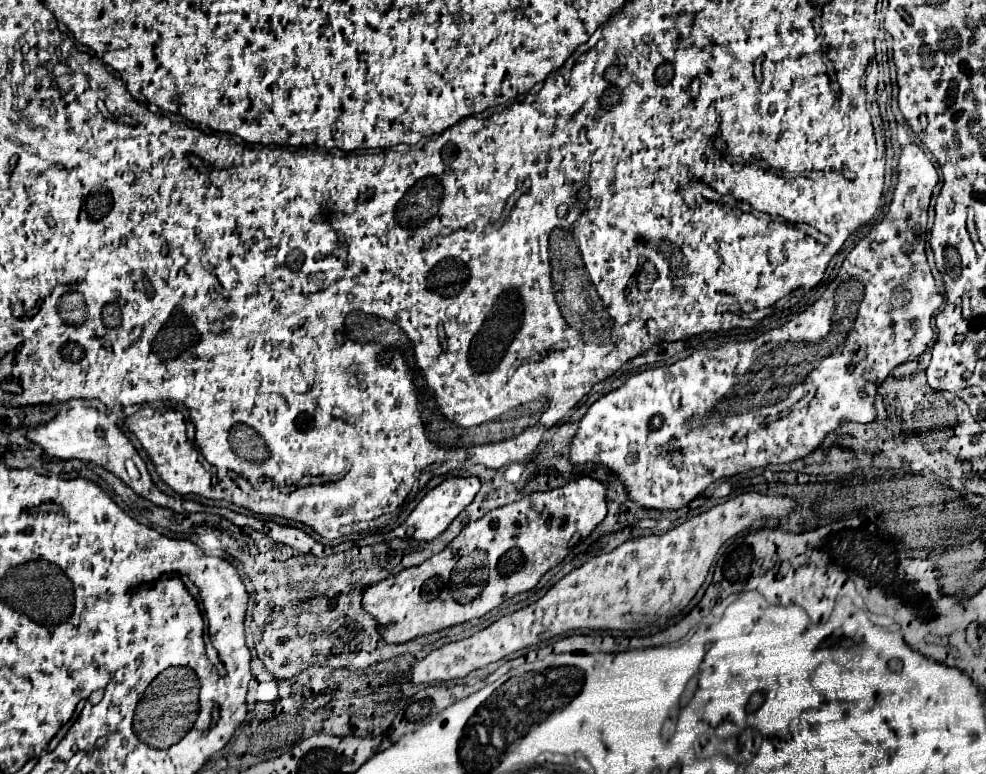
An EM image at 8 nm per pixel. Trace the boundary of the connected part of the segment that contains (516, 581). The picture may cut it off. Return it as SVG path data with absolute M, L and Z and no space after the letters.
M590 476L576 478L554 490L534 492L466 524L440 554L420 566L372 584L364 592L362 606L378 622L380 636L390 644L482 618L508 598L534 588L604 518L606 486Z

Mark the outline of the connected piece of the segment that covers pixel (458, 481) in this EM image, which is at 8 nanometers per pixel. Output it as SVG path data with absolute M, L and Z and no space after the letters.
M446 478L442 484L438 484L430 492L426 492L426 496L412 510L412 514L406 518L406 522L392 532L392 538L422 540L422 542L438 538L450 526L450 522L474 500L478 490L480 490L480 480L478 478Z

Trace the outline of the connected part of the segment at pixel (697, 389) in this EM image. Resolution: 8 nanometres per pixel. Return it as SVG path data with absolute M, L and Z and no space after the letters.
M908 144L902 148L902 156L898 162L898 184L894 190L894 198L890 204L888 214L884 216L884 220L874 226L874 230L862 238L858 242L858 246L846 256L838 276L832 280L832 284L826 288L826 292L822 294L822 298L818 302L814 302L810 308L806 308L802 314L797 314L790 322L774 328L766 334L762 334L760 338L746 342L746 352L744 352L744 342L726 342L716 350L710 348L700 348L696 350L692 356L678 360L670 366L658 366L658 368L650 368L644 370L640 374L634 374L628 378L628 382L624 386L620 386L614 392L604 394L602 398L598 398L586 412L586 416L580 422L580 428L572 440L572 448L570 448L570 458L574 464L584 464L584 462L600 462L604 466L608 466L610 470L614 470L616 474L620 474L622 482L628 488L628 494L634 502L638 502L642 508L656 508L656 510L676 510L682 508L684 504L688 504L690 500L694 500L700 492L704 492L712 482L720 480L720 478L730 478L736 475L750 472L754 468L762 468L768 464L784 464L784 462L794 462L806 454L810 454L812 450L816 450L820 446L820 442L824 440L824 436L828 432L832 432L834 428L838 428L838 424L842 420L852 420L852 422L872 422L876 418L874 412L874 394L876 388L884 382L884 378L902 362L914 360L918 358L930 344L934 332L930 328L930 318L932 314L942 306L944 298L936 288L934 276L930 272L928 260L926 260L926 252L924 252L924 234L926 234L926 220L928 220L928 204L930 204L930 196L932 190L938 182L938 174L932 166L932 162L928 160L928 156L916 146L916 144Z

